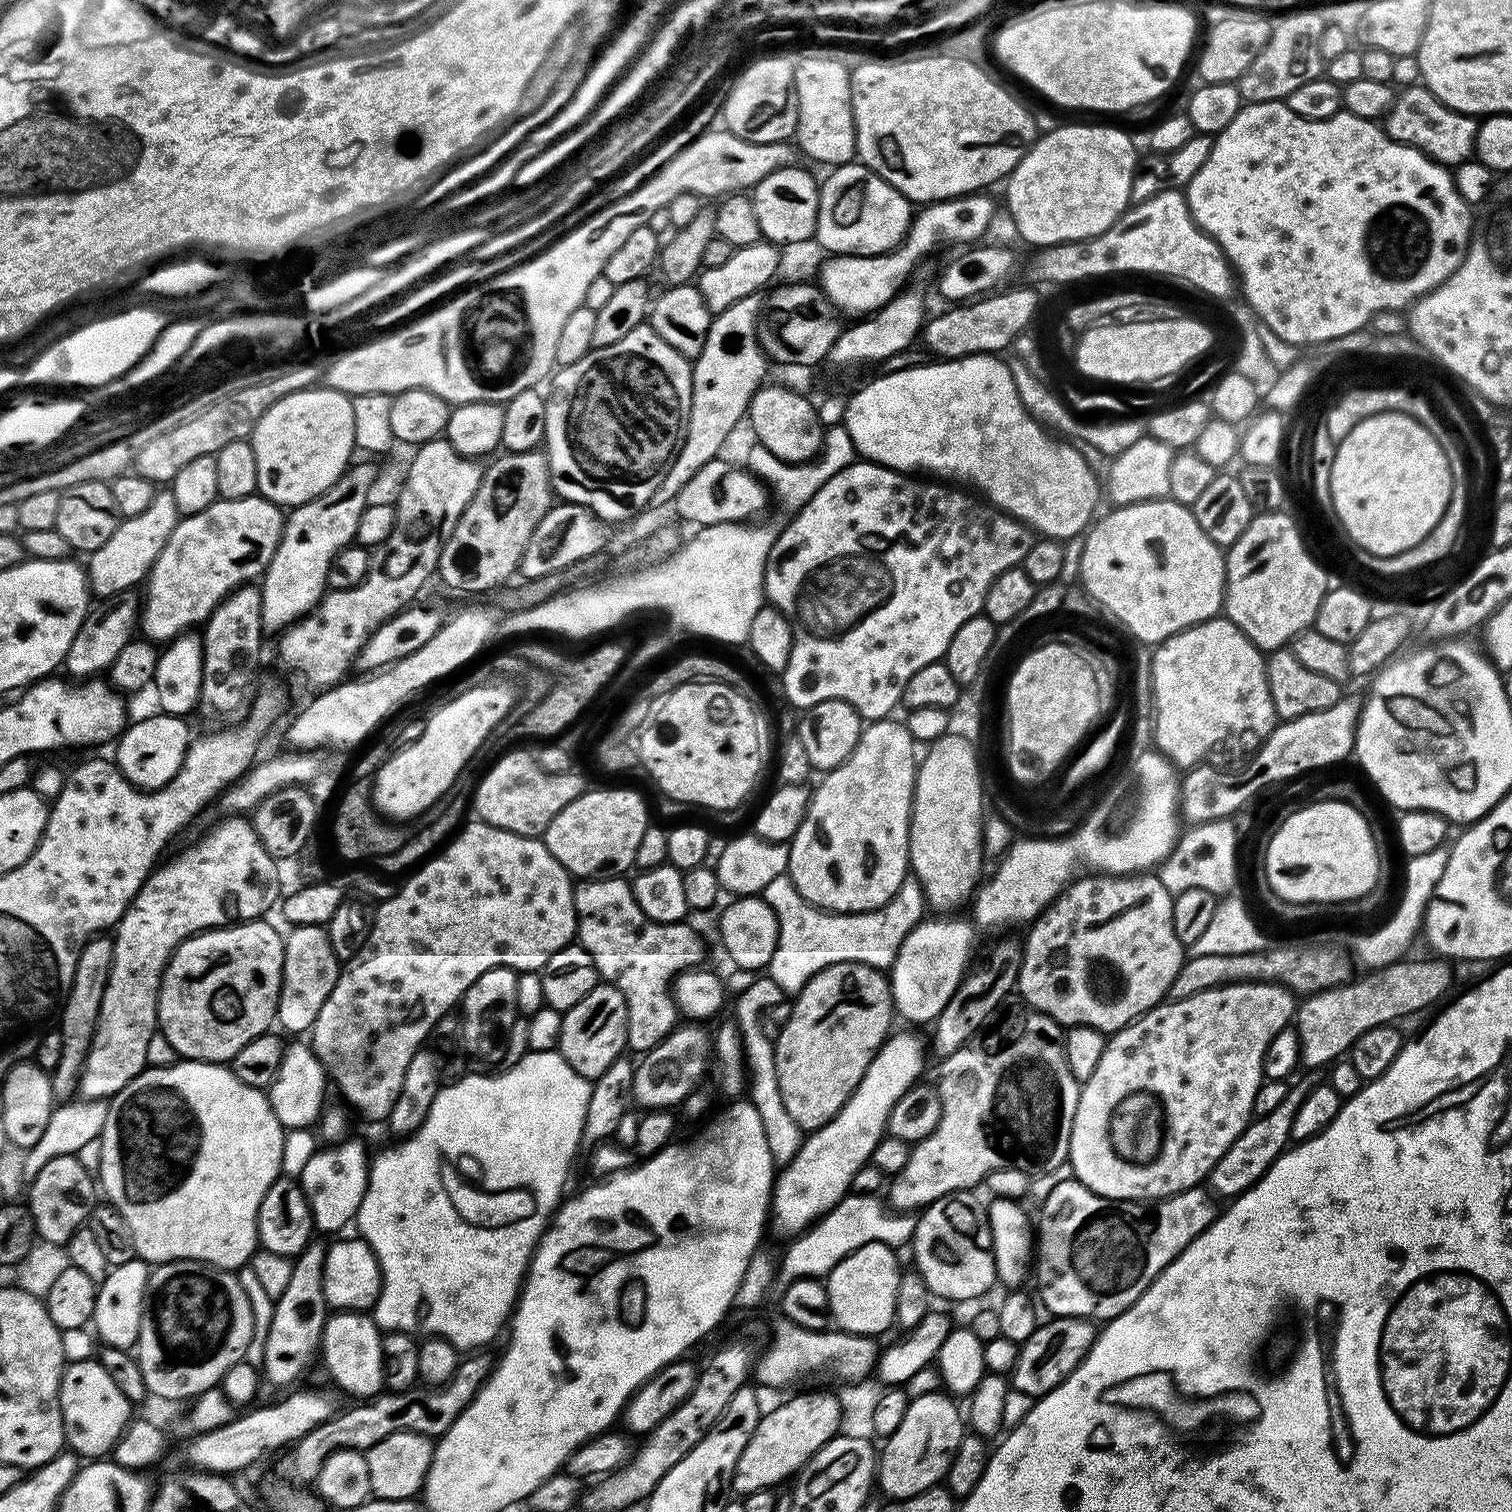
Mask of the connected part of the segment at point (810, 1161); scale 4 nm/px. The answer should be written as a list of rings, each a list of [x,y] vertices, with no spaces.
[[[889,1035],[876,1052],[846,1106],[842,1106],[826,1126],[805,1135],[793,1160],[779,1169],[772,1190],[770,1224],[785,1232],[788,1238],[815,1224],[838,1201],[849,1195],[854,1174],[871,1161],[874,1146],[878,1146],[887,1133],[890,1110],[894,1110],[898,1098],[902,1098],[902,1094],[906,1094],[923,1074],[925,1041],[923,1044],[916,1036],[896,1035]]]

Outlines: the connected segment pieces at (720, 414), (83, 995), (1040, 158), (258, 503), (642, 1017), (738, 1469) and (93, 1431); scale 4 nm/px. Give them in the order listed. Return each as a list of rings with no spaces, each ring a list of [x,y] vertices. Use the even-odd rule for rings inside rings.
[[[759,295],[739,299],[713,317],[702,353],[692,364],[691,406],[684,441],[666,478],[662,478],[662,486],[658,486],[657,505],[671,505],[678,490],[682,490],[706,462],[721,453],[719,450],[730,432],[745,419],[753,394],[767,379],[768,359],[759,342],[760,299]]]
[[[97,934],[85,942],[80,955],[76,957],[74,978],[58,1012],[58,1017],[60,1016],[58,1031],[62,1034],[62,1058],[58,1058],[51,1077],[52,1095],[60,1102],[73,1099],[96,1033],[96,1023],[102,1006],[102,994],[106,994],[106,982],[110,978],[110,966],[112,965],[112,940],[104,936],[107,935]]]
[[[1068,124],[1065,128],[1056,128],[1039,137],[1036,143],[1029,148],[1028,152],[1018,162],[1018,166],[1007,177],[1008,184],[1008,212],[1016,223],[1016,232],[1028,244],[1035,246],[1047,246],[1049,244],[1065,244],[1068,240],[1090,240],[1092,237],[1102,234],[1111,224],[1122,215],[1131,201],[1131,182],[1137,172],[1138,155],[1132,140],[1120,128],[1099,128],[1096,124]]]
[[[259,494],[237,500],[217,498],[213,504],[206,506],[206,510],[198,510],[177,519],[176,528],[170,534],[166,546],[162,546],[162,554],[158,554],[152,571],[146,577],[148,597],[142,600],[138,617],[139,631],[144,631],[141,633],[153,642],[169,642],[180,633],[203,625],[208,615],[229,593],[255,581],[252,580],[255,576],[256,579],[263,577],[270,566],[270,558],[274,558],[274,550],[278,550],[285,519],[280,505],[272,504]]]
[[[584,878],[574,887],[574,906],[576,907],[576,934],[578,942],[586,950],[586,954],[590,954],[590,958],[594,958],[594,966],[598,966],[598,974],[601,981],[605,984],[613,984],[618,990],[622,990],[622,998],[626,998],[626,1006],[628,1007],[628,1043],[627,1047],[636,1051],[636,1054],[649,1052],[654,1046],[658,1046],[668,1035],[678,1026],[678,1013],[676,1010],[676,997],[674,995],[674,981],[681,972],[686,972],[690,968],[699,968],[705,963],[704,961],[704,942],[705,937],[700,935],[692,928],[691,923],[681,922],[679,924],[663,924],[662,922],[654,922],[650,918],[646,918],[646,914],[642,914],[642,906],[638,906],[638,902],[632,893],[632,885],[624,878],[612,878],[616,880],[600,880],[604,878]]]
[[[800,1392],[797,1396],[792,1396],[789,1400],[781,1402],[777,1408],[772,1408],[763,1413],[754,1426],[754,1434],[750,1434],[750,1442],[746,1442],[746,1450],[738,1458],[738,1466],[734,1466],[732,1483],[730,1485],[733,1493],[737,1492],[740,1498],[754,1494],[758,1490],[767,1488],[775,1489],[776,1484],[780,1484],[784,1479],[795,1477],[800,1469],[808,1463],[826,1442],[830,1442],[841,1431],[840,1402],[836,1394],[831,1392]]]
[[[96,1358],[65,1367],[60,1383],[60,1413],[67,1447],[80,1458],[104,1458],[115,1449],[134,1416],[134,1404]]]

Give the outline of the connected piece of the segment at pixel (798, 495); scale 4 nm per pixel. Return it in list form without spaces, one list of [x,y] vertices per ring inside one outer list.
[[[842,424],[828,428],[824,434],[824,441],[818,457],[802,464],[790,464],[771,454],[764,446],[751,443],[746,454],[745,465],[752,474],[762,479],[770,488],[772,486],[775,496],[782,502],[793,504],[793,509],[798,510],[818,492],[822,485],[834,476],[839,470],[855,463],[857,452],[853,442]]]

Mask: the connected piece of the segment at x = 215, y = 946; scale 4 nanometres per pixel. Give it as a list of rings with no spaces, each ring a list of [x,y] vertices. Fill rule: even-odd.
[[[263,919],[250,920],[225,926],[223,928],[210,928],[201,930],[189,940],[183,940],[168,959],[168,966],[164,969],[164,975],[160,978],[160,1005],[156,1007],[158,1028],[162,1035],[168,1039],[170,1046],[174,1046],[177,1057],[185,1060],[204,1060],[208,1064],[224,1064],[231,1062],[234,1054],[246,1046],[246,1042],[258,1038],[273,1027],[276,1020],[276,1007],[280,997],[280,983],[282,982],[282,970],[284,969],[284,936],[276,933],[270,925],[264,924]]]

